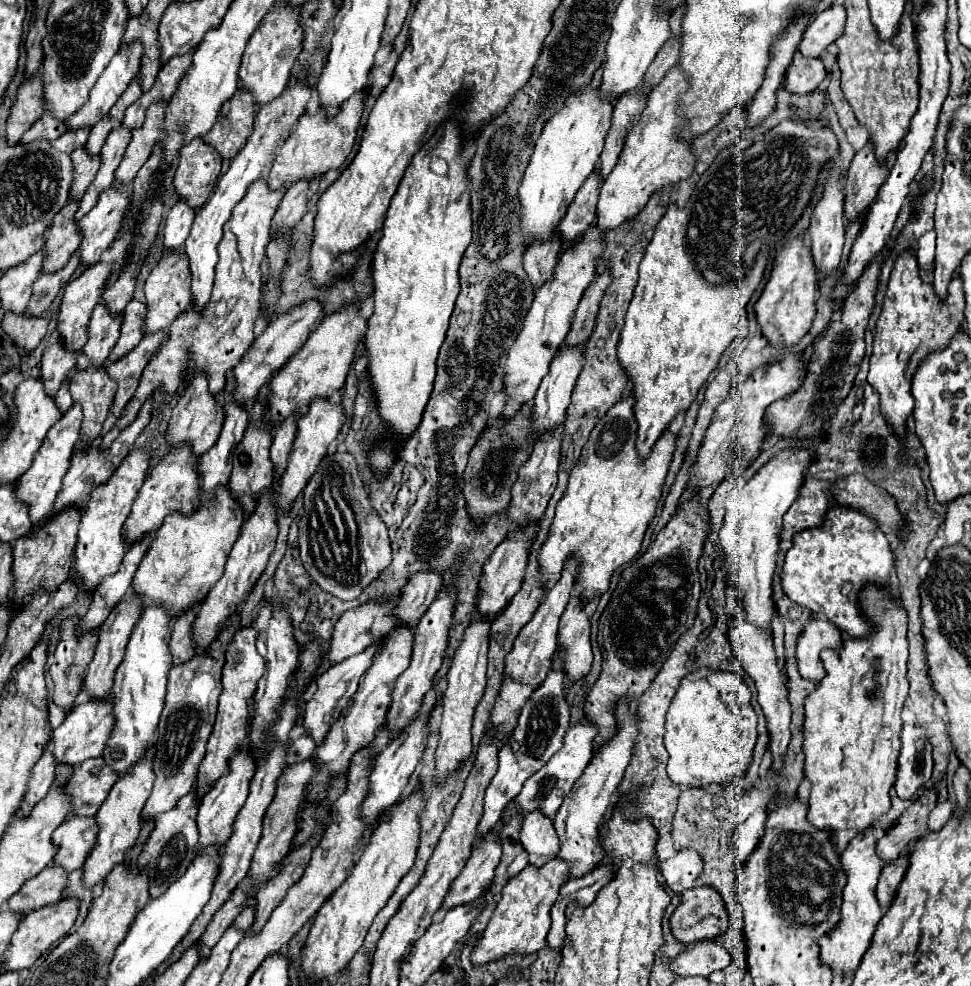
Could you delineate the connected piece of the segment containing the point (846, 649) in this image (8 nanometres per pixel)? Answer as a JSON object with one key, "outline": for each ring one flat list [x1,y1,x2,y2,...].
{"outline":[[867,588,861,596,861,606,863,612,867,612,867,616,873,620,875,624,875,632,869,638,851,638,847,642,843,642,843,648,839,652,833,650,823,650,821,658,827,670,827,676,817,684,817,690,813,694,807,696,805,700,805,726,803,726,803,754,805,754,805,766,803,766,803,774,805,778,811,782,811,798,809,798,809,812,807,812,807,820,815,826,815,828,823,828,829,836,831,842,835,844,835,850,839,854,843,854,843,848,847,848,847,844,857,836,857,832,865,832,867,828,871,828,871,824,875,820,879,820,883,814,887,814,887,810,891,808,891,788,895,784,895,776,897,776,897,756,901,750,901,710,903,710,903,702,907,698,909,692,909,682,907,682,907,614,901,606,897,606,895,596,889,596,887,590,879,588]]}

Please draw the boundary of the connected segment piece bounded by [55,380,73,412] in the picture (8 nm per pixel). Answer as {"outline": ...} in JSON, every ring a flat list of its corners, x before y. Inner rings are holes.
{"outline":[[69,380,63,382,63,386,59,388,59,392,55,396,55,402,57,402,57,406,59,406,61,412,67,412,67,408,73,404,73,400,67,396,67,386,69,386]]}

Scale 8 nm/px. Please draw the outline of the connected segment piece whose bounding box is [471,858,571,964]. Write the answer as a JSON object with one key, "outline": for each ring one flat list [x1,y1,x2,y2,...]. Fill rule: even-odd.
{"outline":[[551,860,543,864,541,868,527,866,521,870,517,876,513,876,507,886,501,892,501,900,497,902,497,908,493,912,493,918,489,920,481,940,477,942,473,950,473,964,485,964,491,960,497,960,505,954,519,952,519,954,529,954,535,950,541,950,545,946,545,936,551,926,549,910,553,902,559,896,559,888,567,882,569,878,569,864,565,860]]}

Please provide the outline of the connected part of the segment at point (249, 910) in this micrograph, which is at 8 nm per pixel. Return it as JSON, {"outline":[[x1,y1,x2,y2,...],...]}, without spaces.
{"outline":[[249,904,237,918,235,918,235,926,237,928,243,928,243,930,247,930,251,924,253,924,253,916,255,916,255,904]]}

